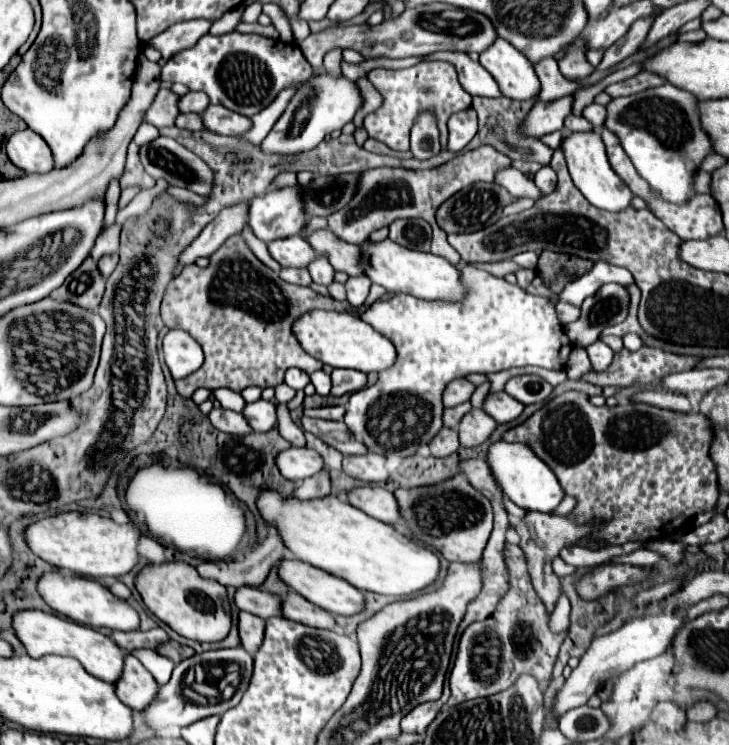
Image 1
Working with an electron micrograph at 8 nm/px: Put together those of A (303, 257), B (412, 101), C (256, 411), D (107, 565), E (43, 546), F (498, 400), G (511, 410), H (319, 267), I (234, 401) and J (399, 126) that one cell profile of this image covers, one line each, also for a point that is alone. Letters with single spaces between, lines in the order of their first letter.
A
B J
C
D E
F G
H
I

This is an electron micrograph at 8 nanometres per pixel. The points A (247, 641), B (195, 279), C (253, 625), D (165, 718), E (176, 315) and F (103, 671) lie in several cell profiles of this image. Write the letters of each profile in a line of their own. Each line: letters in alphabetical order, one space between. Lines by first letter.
A C
B E
D
F

